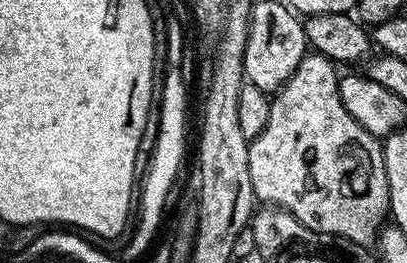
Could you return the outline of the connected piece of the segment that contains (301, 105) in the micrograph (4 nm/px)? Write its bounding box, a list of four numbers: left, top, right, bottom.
[249,52,389,246]

